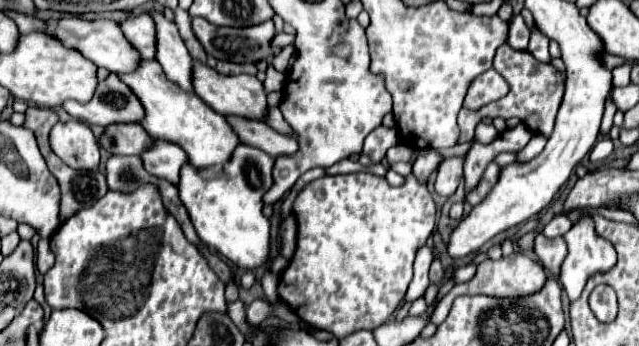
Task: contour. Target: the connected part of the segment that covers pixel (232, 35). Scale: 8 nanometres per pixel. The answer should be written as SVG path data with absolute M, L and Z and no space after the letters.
M192 17L192 31L214 59L256 63L270 55L270 39L274 37L274 21L260 23L260 27L232 29L210 25L202 17Z

